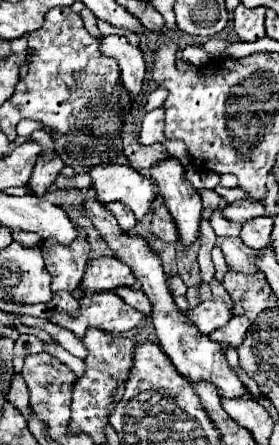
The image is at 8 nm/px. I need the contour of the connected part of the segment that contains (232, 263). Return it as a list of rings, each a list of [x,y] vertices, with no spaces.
[[[217,238],[217,246],[223,250],[227,266],[231,270],[237,270],[243,274],[259,272],[259,268],[257,268],[259,254],[255,250],[247,248],[241,242],[241,238]]]

